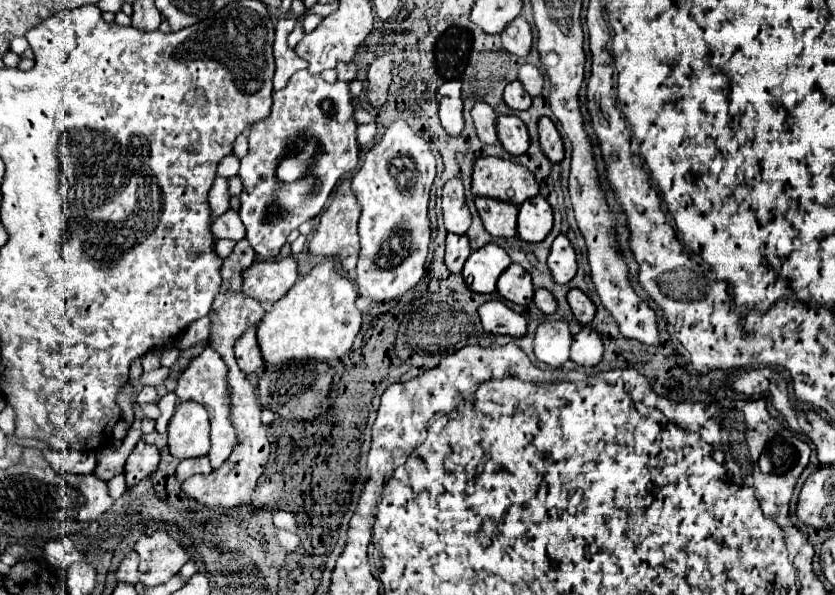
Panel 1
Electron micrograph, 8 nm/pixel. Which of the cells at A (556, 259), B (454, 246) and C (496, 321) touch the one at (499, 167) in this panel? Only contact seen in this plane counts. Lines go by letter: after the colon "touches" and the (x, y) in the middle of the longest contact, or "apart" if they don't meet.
A: apart
B: apart
C: apart

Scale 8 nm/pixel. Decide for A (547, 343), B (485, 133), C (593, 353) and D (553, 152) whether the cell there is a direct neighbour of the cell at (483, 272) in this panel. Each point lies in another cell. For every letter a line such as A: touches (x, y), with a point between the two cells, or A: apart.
A: apart
B: apart
C: apart
D: apart

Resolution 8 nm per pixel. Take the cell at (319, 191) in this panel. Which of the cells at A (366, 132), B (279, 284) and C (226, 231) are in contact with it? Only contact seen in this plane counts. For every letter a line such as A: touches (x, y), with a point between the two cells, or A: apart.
A: touches (356, 138)
B: touches (265, 258)
C: touches (242, 224)

